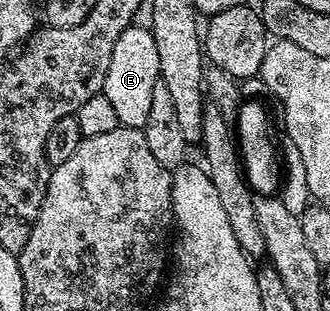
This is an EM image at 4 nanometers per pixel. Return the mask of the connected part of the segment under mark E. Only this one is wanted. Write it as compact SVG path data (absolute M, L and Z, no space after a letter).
M134 26L123 30L123 34L119 34L115 42L115 50L111 50L111 66L107 66L107 78L103 89L103 95L107 98L107 102L111 102L120 127L144 129L147 113L151 110L151 94L155 91L155 82L160 75L159 50L155 50L155 38L152 31L145 26Z

